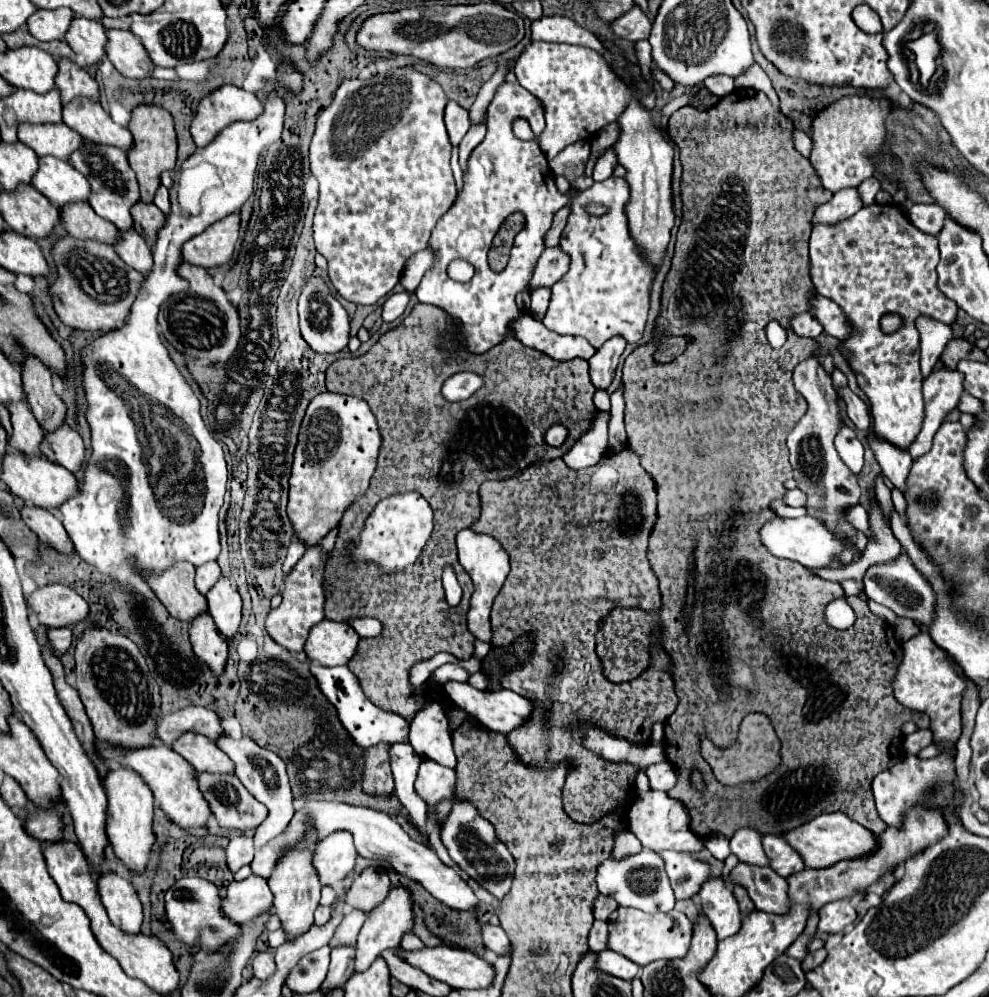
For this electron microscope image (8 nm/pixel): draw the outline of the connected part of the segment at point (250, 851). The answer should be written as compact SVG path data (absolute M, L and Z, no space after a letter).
M241 833L241 835L233 837L229 847L227 847L227 865L235 873L243 865L249 865L249 861L253 861L253 855L255 855L253 835L251 833Z

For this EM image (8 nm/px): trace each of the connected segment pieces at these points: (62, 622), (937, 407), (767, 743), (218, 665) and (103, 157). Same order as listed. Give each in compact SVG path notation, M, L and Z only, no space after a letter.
M67 585L41 587L27 595L27 605L47 627L71 627L89 617L89 603Z
M933 369L929 377L923 379L923 403L925 417L921 423L921 431L915 441L909 445L909 453L913 459L925 455L929 451L933 435L937 433L943 419L957 407L963 395L963 375L955 369Z
M753 713L747 715L739 725L737 741L723 749L717 747L707 737L701 737L701 755L711 765L715 777L723 785L743 785L743 783L755 783L757 779L763 779L771 771L775 771L781 763L781 743L779 737L771 725L771 721L765 717L765 713Z
M203 613L189 625L189 639L195 655L207 663L215 677L225 673L227 665L227 639L217 631L209 613Z
M85 139L85 147L81 151L73 153L71 165L89 179L91 191L93 191L93 197L89 197L89 205L95 209L95 213L101 215L103 219L115 223L121 231L131 229L133 227L131 207L139 201L139 183L135 179L133 169L129 167L127 155L123 151L117 151L115 147L97 145L97 143Z

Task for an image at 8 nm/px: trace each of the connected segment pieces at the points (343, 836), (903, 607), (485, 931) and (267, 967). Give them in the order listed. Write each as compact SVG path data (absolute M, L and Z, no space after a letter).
M335 831L327 835L315 851L313 865L319 873L323 885L335 885L345 879L345 875L355 867L355 845L349 831Z
M901 553L899 557L887 561L887 563L875 563L867 569L865 573L865 591L867 597L889 607L895 611L899 617L911 619L915 623L921 623L923 627L931 627L935 621L935 607L937 607L937 597L931 587L931 583L919 573L919 569L911 563L907 553Z
M481 923L481 937L483 937L485 947L493 949L497 955L503 953L503 951L511 953L509 937L505 935L505 931L501 927L493 927L491 923Z
M259 953L259 955L253 959L253 973L255 973L255 977L259 977L261 981L269 979L269 977L275 973L273 953Z

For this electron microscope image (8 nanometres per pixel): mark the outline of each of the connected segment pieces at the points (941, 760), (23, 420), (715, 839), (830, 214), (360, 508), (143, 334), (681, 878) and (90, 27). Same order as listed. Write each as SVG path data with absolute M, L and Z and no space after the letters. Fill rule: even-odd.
M907 755L903 761L893 765L891 769L875 775L873 795L875 795L877 811L887 825L897 825L897 823L901 823L901 813L905 811L905 807L911 807L911 803L921 801L921 797L931 789L937 789L937 803L951 805L953 791L955 791L953 781L955 781L955 765L953 765L951 757L939 755L933 759L919 759L919 757Z
M13 403L13 407L7 409L11 411L11 423L13 423L13 435L9 441L11 447L29 457L43 457L41 441L45 439L45 431L33 417L31 407L25 403Z
M707 835L703 839L703 843L711 851L711 855L717 857L717 859L721 859L721 861L725 861L729 857L729 853L731 853L729 839L725 835Z
M857 187L841 189L833 195L833 199L817 209L817 215L813 217L813 223L819 219L829 219L829 223L837 223L837 219L847 219L849 215L855 215L863 207L861 195Z
M417 303L417 305L411 309L411 313L403 319L403 323L401 323L399 327L387 331L385 335L381 335L379 341L377 341L365 355L347 357L347 359L337 359L337 361L333 361L331 367L327 369L327 391L343 393L343 395L353 395L353 397L359 397L359 399L367 401L369 407L371 407L371 411L373 411L373 415L377 417L377 425L379 425L379 431L381 431L381 439L383 439L383 441L381 441L381 449L379 449L377 469L375 469L375 473L373 473L373 477L371 477L371 485L369 485L367 493L361 495L357 501L353 501L351 507L343 513L343 519L339 521L339 535L337 535L337 543L335 543L335 545L337 545L337 555L333 557L333 563L329 563L329 579L333 579L333 595L327 595L325 617L327 617L327 619L333 619L333 621L347 621L347 619L353 619L353 617L375 617L375 619L381 619L381 623L383 623L383 627L385 627L383 633L381 633L379 637L373 637L373 639L361 639L359 645L357 645L357 651L355 651L353 659L347 663L347 667L353 671L353 675L359 679L359 685L363 687L365 695L367 695L377 707L381 707L381 709L385 709L385 711L395 711L395 713L399 713L399 715L405 715L407 719L413 719L415 711L419 711L421 705L425 705L427 701L439 701L439 703L445 705L445 709L449 707L451 729L455 729L455 727L457 727L463 719L467 719L469 715L467 715L463 709L459 709L459 707L455 707L453 703L449 703L449 697L445 697L443 691L441 691L441 687L435 685L435 683L429 683L429 681L427 681L421 689L413 689L413 687L409 685L409 673L407 673L407 671L409 671L409 667L411 667L415 661L429 659L429 657L433 657L433 655L439 653L439 651L453 653L457 659L471 659L471 657L473 657L473 641L475 641L475 637L469 633L467 623L465 623L465 613L467 613L467 609L469 609L469 599L471 599L471 593L473 593L473 583L471 583L471 577L467 575L467 571L459 565L457 549L455 549L455 535L457 535L457 531L461 531L461 529L465 529L465 527L471 527L473 521L477 521L479 511L481 511L479 487L481 487L483 481L487 481L487 479L509 479L509 477L515 477L517 473L521 473L525 467L529 467L529 465L533 465L533 463L539 463L539 461L545 461L545 459L561 457L567 449L565 449L563 445L561 445L561 447L551 447L551 445L547 445L547 441L545 441L545 431L547 431L551 425L557 423L557 425L563 425L563 427L571 433L571 439L573 439L573 441L577 441L579 435L589 427L589 419L591 419L591 415L593 415L593 411L595 411L595 405L593 405L595 387L593 387L593 383L591 383L591 379L589 379L589 371L587 371L587 361L585 361L585 359L575 357L575 359L569 359L569 361L557 361L557 359L545 355L543 351L537 351L537 349L531 349L531 347L523 347L523 343L521 343L519 339L515 339L513 335L507 335L499 345L491 347L491 349L485 351L485 353L471 353L471 351L465 351L465 345L457 345L457 347L451 347L451 349L439 347L439 343L437 343L439 337L457 337L459 331L461 331L459 321L457 321L457 319L451 319L451 315L449 315L447 311L443 311L443 309L439 309L439 307L433 307L433 305ZM459 371L473 371L473 373L481 375L483 387L481 387L479 391L475 391L467 401L449 403L449 401L441 395L441 385L443 385L443 381L445 381L447 377L451 377L451 375L455 375L455 373L459 373ZM393 491L417 491L417 493L421 493L421 495L431 503L431 507L433 507L433 513L435 513L435 529L433 529L433 535L431 535L429 543L423 547L423 551L421 551L417 563L405 567L405 571L397 571L397 573L393 573L393 575L389 575L389 577L381 577L381 575L377 575L377 571L369 571L369 567L353 567L353 565L347 561L345 543L351 541L351 539L357 539L357 535L359 535L359 531L361 531L361 523L367 519L369 511L371 511L371 509L375 507L375 503L381 501L385 495L393 495ZM447 563L451 563L451 565L455 567L459 585L461 585L461 589L463 589L463 597L461 597L461 603L459 603L457 607L449 607L449 603L447 603L447 599L445 599L443 585L441 585L441 571L443 571L443 567L445 567Z
M267 99L265 111L257 117L257 121L253 119L229 125L209 147L197 149L183 163L181 171L199 163L211 163L217 169L221 185L211 189L209 197L201 197L193 211L183 213L177 195L179 173L175 175L175 187L169 189L169 193L171 203L177 203L183 217L171 217L169 211L165 227L159 231L159 239L153 249L153 271L145 277L127 323L121 329L95 339L83 349L83 387L89 403L87 421L91 427L93 455L85 467L81 495L65 501L59 511L79 557L115 579L125 591L131 587L133 575L145 583L149 573L161 573L181 561L199 567L209 561L217 561L221 551L219 509L223 505L227 485L223 449L207 431L199 415L199 399L181 377L161 343L157 313L165 299L189 287L189 283L177 273L177 267L183 261L181 247L185 241L201 233L217 219L239 211L241 205L253 195L259 155L265 147L281 139L283 113L285 105L281 99ZM153 405L165 405L185 423L199 445L197 455L191 451L155 451L155 445L151 445Z
M663 851L659 855L665 859L665 869L677 899L693 897L699 891L701 883L709 877L709 867L693 859L689 853Z
M75 15L73 27L69 29L69 35L65 37L65 41L83 59L85 65L97 65L105 57L107 33L101 23Z

